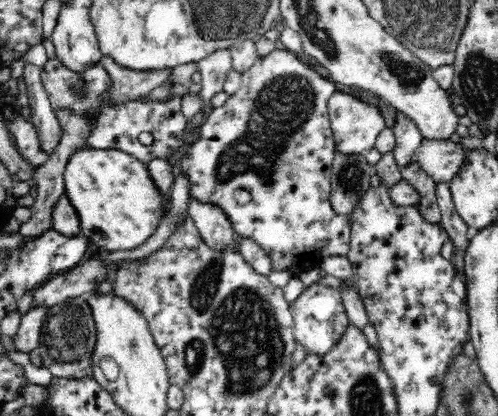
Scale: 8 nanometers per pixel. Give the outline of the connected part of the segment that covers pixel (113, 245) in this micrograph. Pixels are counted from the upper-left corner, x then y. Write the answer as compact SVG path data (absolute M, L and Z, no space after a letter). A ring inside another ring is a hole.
M88 147L78 150L70 159L64 172L65 192L72 205L76 207L80 219L80 235L87 238L93 250L103 253L136 250L154 236L156 228L164 220L170 208L170 195L164 194L156 185L148 171L148 165L128 151L116 149L97 149Z

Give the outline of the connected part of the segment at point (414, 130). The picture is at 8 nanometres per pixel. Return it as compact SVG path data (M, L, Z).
M396 110L392 130L395 136L394 157L402 168L402 166L414 160L416 151L421 146L423 136L416 124L400 110Z

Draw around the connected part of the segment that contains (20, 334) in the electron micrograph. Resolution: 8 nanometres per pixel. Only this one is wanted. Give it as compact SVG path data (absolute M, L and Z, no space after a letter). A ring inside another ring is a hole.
M34 305L22 316L19 329L13 337L16 350L22 352L38 350L44 320L48 318L48 308L46 305Z

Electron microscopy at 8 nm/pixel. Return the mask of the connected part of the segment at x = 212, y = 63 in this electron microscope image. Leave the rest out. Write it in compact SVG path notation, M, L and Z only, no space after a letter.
M227 49L198 62L196 81L200 92L196 92L196 98L202 102L202 110L196 118L199 122L214 108L212 98L223 89L228 71L233 67L231 60L230 50Z

